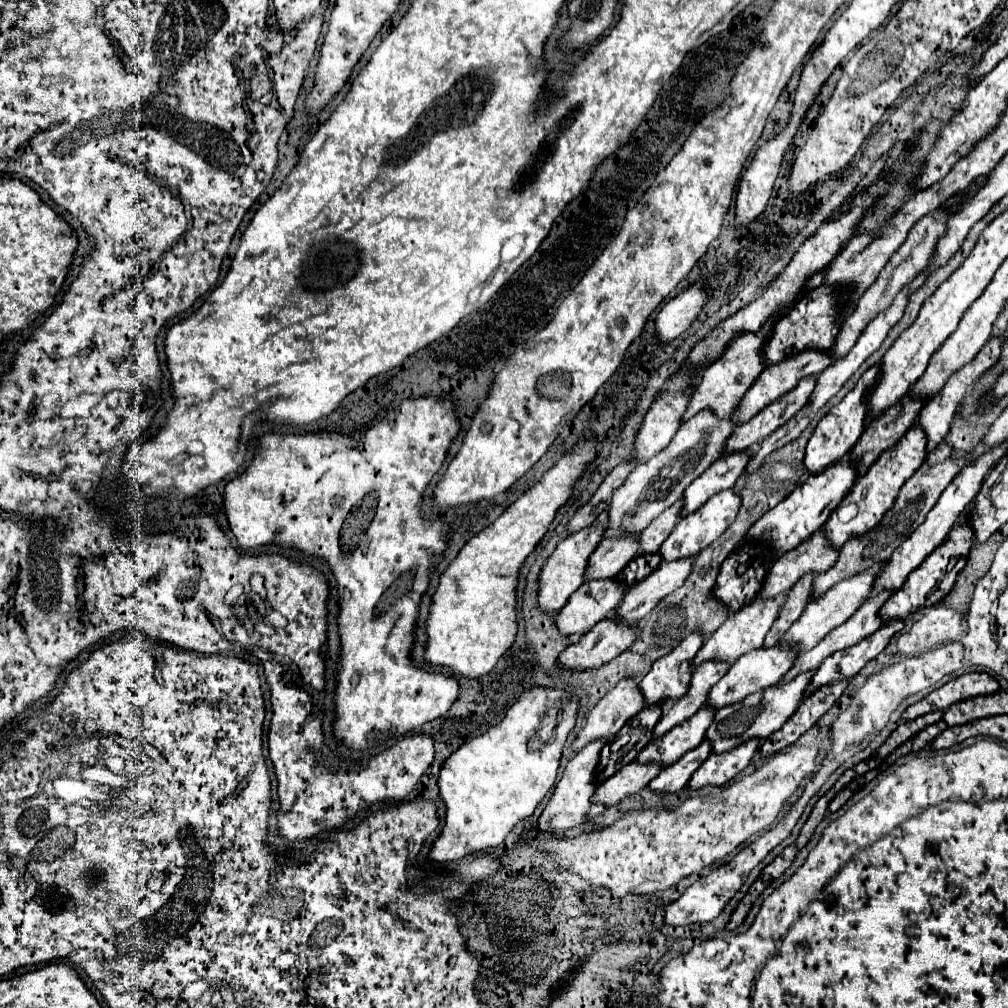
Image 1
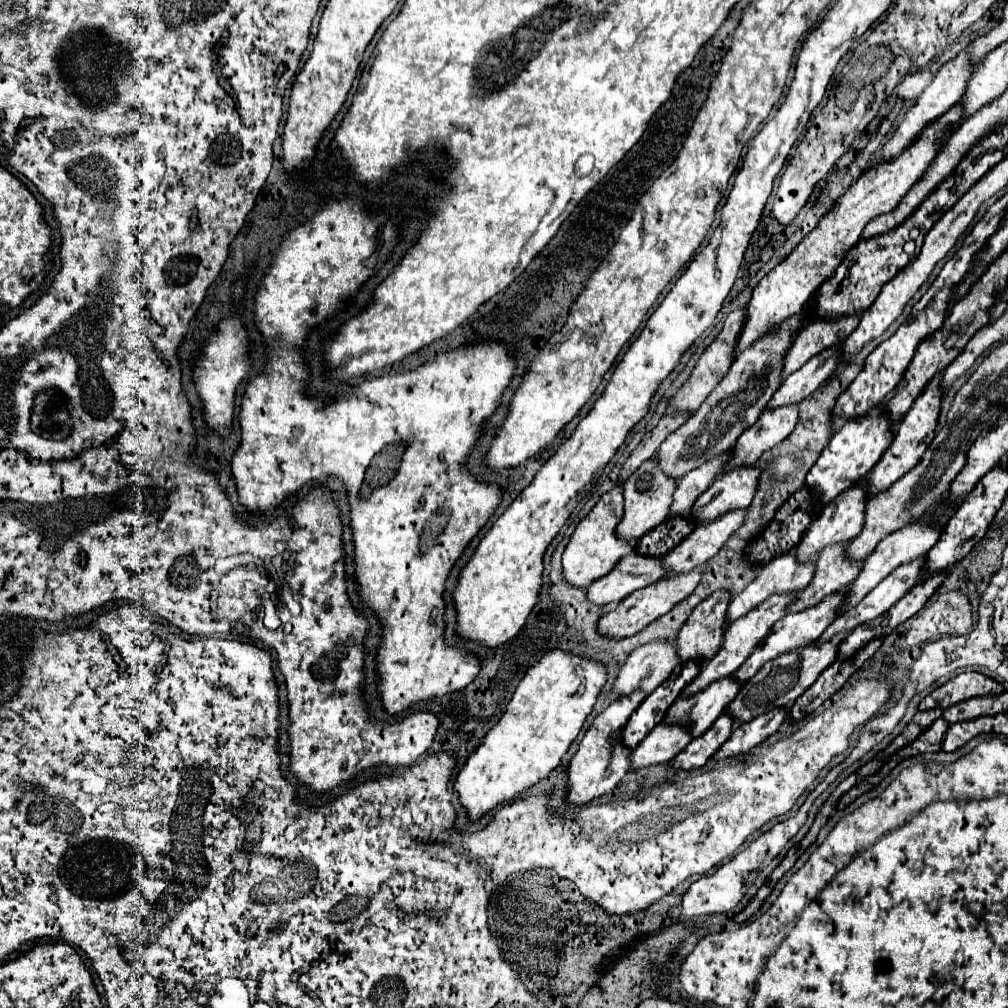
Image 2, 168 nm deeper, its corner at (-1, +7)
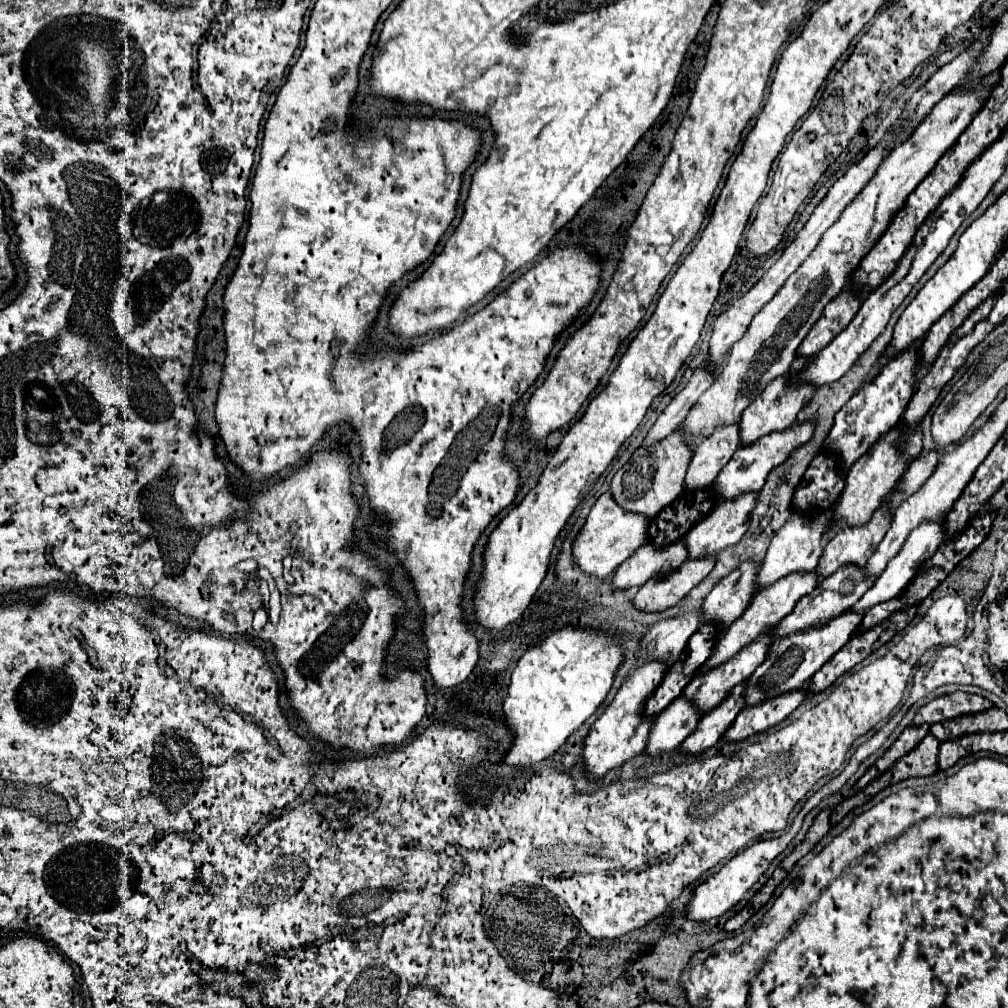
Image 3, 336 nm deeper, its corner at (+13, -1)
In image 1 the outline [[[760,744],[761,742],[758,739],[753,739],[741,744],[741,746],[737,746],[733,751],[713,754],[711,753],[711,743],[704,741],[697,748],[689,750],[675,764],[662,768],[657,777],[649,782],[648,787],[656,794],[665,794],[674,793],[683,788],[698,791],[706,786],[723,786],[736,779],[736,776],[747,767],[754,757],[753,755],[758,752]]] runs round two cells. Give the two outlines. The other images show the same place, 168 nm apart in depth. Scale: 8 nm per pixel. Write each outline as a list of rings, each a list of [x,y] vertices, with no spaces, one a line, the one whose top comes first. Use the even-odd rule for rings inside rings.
[[[753,739],[737,746],[733,751],[710,753],[707,760],[691,775],[686,788],[698,791],[706,786],[719,787],[732,782],[751,762],[760,744],[758,739]]]
[[[704,741],[697,748],[689,750],[675,764],[662,768],[657,777],[649,782],[648,787],[656,794],[674,793],[686,788],[691,775],[707,760],[710,753],[711,743]]]

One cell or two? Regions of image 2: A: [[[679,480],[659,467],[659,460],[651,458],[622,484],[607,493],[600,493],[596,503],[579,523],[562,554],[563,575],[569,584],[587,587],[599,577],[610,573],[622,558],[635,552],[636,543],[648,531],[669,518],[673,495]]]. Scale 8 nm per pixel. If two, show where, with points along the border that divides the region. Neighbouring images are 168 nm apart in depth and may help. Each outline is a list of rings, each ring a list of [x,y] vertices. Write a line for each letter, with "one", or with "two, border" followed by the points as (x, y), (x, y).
A: two, border (622, 484), (623, 513), (621, 521), (616, 527), (616, 532), (634, 545)

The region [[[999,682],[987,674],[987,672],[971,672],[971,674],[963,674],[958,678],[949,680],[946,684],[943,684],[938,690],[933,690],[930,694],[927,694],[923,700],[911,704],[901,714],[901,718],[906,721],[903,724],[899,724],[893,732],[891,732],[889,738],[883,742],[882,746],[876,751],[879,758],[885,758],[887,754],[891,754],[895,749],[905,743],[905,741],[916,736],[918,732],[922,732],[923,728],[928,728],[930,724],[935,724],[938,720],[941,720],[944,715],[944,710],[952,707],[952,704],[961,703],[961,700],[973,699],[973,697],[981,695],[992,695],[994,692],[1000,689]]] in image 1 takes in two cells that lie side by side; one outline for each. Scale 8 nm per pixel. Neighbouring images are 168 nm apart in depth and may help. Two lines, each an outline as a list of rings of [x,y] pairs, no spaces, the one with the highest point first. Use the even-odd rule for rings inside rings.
[[[971,672],[958,678],[949,680],[938,690],[927,694],[923,700],[911,704],[901,714],[904,721],[911,721],[936,710],[946,710],[952,704],[961,703],[961,700],[973,699],[981,695],[992,695],[1000,689],[999,682],[987,672]]]
[[[936,710],[924,714],[923,716],[918,716],[915,720],[899,724],[899,726],[891,732],[889,738],[887,738],[882,746],[876,751],[877,756],[879,756],[879,758],[885,758],[887,754],[891,754],[891,752],[900,747],[905,741],[916,736],[918,732],[922,732],[923,728],[928,728],[930,724],[935,724],[938,720],[941,720],[943,715],[944,710]]]

